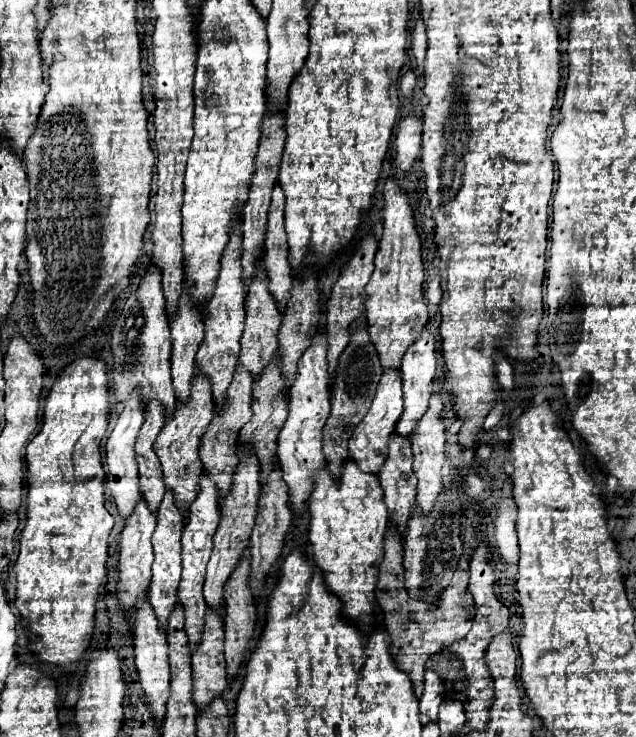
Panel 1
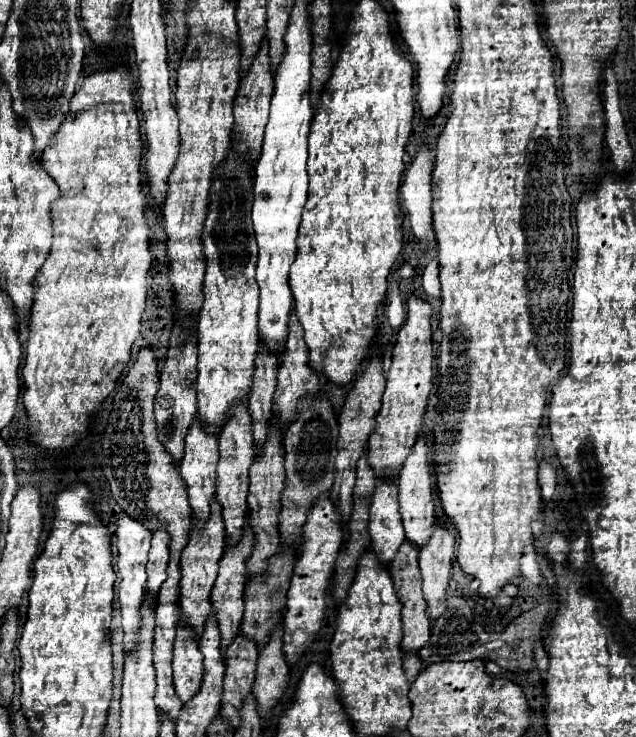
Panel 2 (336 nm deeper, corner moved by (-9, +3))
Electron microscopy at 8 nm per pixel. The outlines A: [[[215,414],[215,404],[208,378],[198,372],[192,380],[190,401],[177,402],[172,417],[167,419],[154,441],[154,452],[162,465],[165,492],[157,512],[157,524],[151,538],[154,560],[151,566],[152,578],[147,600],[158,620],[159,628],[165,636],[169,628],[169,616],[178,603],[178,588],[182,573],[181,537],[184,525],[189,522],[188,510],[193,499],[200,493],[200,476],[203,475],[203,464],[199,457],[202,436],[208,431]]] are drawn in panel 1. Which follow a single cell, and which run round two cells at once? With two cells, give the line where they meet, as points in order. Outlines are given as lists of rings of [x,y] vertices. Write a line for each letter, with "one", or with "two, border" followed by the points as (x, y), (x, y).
A: two, border (167, 491), (172, 495), (173, 503), (180, 511), (183, 525)

